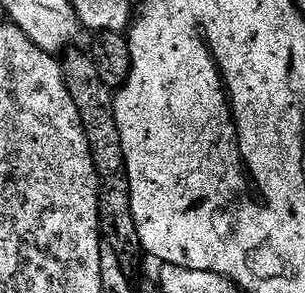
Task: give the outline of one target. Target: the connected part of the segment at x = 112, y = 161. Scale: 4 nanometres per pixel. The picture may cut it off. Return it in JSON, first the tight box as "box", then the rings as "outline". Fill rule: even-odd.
{"box":[60,48,142,272],"outline":[[[77,48],[64,51],[60,59],[61,71],[67,84],[67,92],[71,92],[71,100],[75,100],[75,112],[79,112],[79,120],[83,128],[83,136],[87,140],[87,148],[91,152],[91,160],[95,164],[95,176],[99,180],[99,228],[104,245],[119,256],[126,272],[133,270],[133,257],[142,253],[139,240],[139,228],[135,228],[135,216],[131,212],[131,192],[129,177],[125,171],[125,153],[123,140],[119,136],[119,128],[113,111],[114,91],[103,84],[99,72],[95,72],[93,59],[88,53],[80,54]]]}

